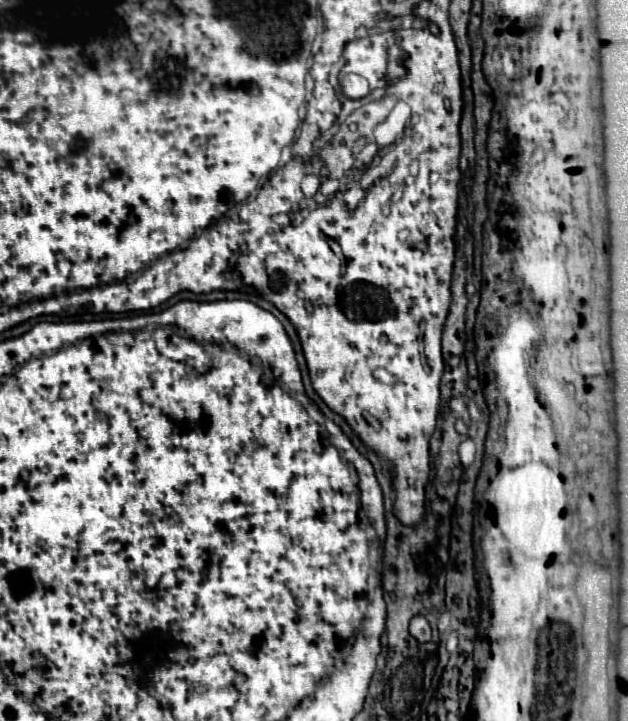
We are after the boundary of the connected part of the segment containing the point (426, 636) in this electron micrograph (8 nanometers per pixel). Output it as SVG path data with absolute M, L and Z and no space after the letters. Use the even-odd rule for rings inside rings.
M422 615L414 616L409 624L409 632L413 638L419 642L429 642L431 640L431 626Z

